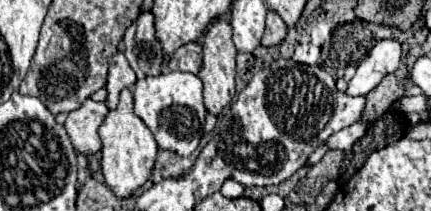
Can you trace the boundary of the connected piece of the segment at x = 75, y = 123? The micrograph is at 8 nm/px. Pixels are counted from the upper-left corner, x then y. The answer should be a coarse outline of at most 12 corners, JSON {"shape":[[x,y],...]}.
{"shape":[[86,99],[64,127],[78,153],[100,151],[108,107]]}

